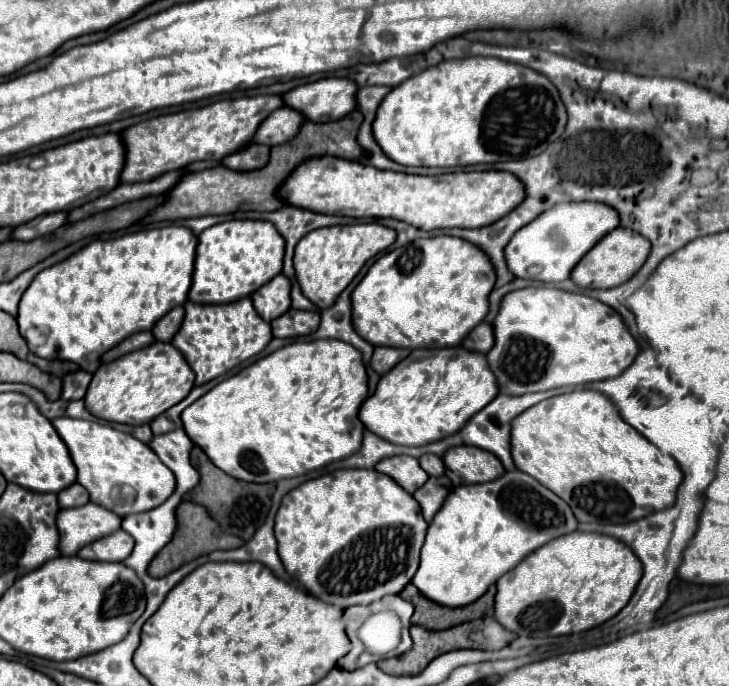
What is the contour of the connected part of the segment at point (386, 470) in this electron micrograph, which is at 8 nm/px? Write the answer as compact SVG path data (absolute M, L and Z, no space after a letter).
M396 455L382 459L376 469L388 477L392 477L398 485L402 485L408 493L414 493L428 481L428 473L420 467L416 457L410 455Z

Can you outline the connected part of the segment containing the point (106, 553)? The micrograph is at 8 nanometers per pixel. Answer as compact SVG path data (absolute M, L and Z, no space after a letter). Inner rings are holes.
M118 529L112 535L88 543L76 555L90 561L124 561L130 555L132 547L134 547L134 539L126 531Z

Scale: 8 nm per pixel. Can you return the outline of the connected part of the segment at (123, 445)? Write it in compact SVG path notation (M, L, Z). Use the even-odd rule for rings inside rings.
M58 417L52 421L62 441L68 445L72 461L78 469L78 483L90 493L90 501L102 505L122 517L130 513L150 511L162 505L176 489L174 473L158 459L158 455L136 437L84 419Z

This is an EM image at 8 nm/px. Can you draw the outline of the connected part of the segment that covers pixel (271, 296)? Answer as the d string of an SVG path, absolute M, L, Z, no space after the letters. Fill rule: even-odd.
M280 273L250 295L254 309L264 321L272 321L290 309L290 281Z

